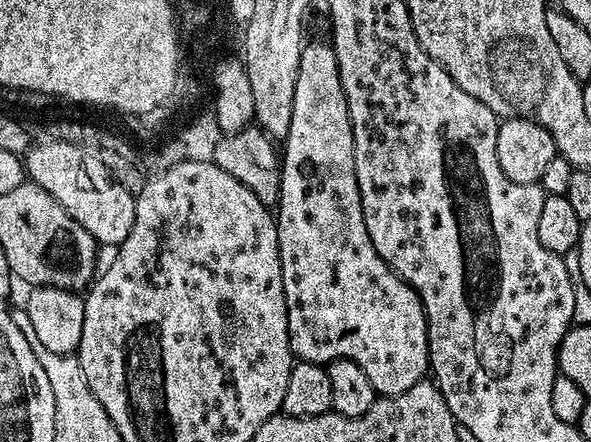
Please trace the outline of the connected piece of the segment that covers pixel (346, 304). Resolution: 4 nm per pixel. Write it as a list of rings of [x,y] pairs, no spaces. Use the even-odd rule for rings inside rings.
[[[327,39],[310,40],[300,49],[298,82],[294,82],[294,114],[290,114],[290,130],[282,141],[280,202],[274,212],[276,229],[278,230],[278,254],[282,262],[282,290],[286,294],[286,318],[288,319],[288,337],[290,338],[292,354],[297,361],[325,366],[331,360],[353,360],[358,366],[362,366],[362,370],[366,370],[366,378],[370,378],[377,394],[380,396],[402,394],[406,390],[410,390],[410,386],[425,379],[426,373],[429,371],[428,319],[424,313],[420,295],[381,258],[378,250],[374,250],[374,242],[370,242],[370,234],[366,230],[366,218],[362,214],[358,178],[354,170],[352,123],[346,106],[346,94],[342,90],[342,78],[338,70],[336,49]]]

